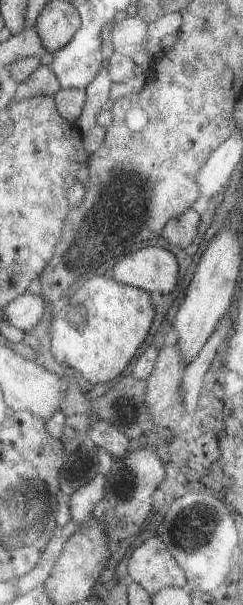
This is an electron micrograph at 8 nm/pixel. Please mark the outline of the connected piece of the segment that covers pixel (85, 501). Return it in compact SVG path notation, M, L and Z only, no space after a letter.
M97 472L97 476L93 476L93 480L89 480L87 484L83 484L81 488L77 488L69 498L69 506L71 506L71 518L73 520L89 520L93 508L97 506L97 502L105 496L105 482L107 476L103 472Z

